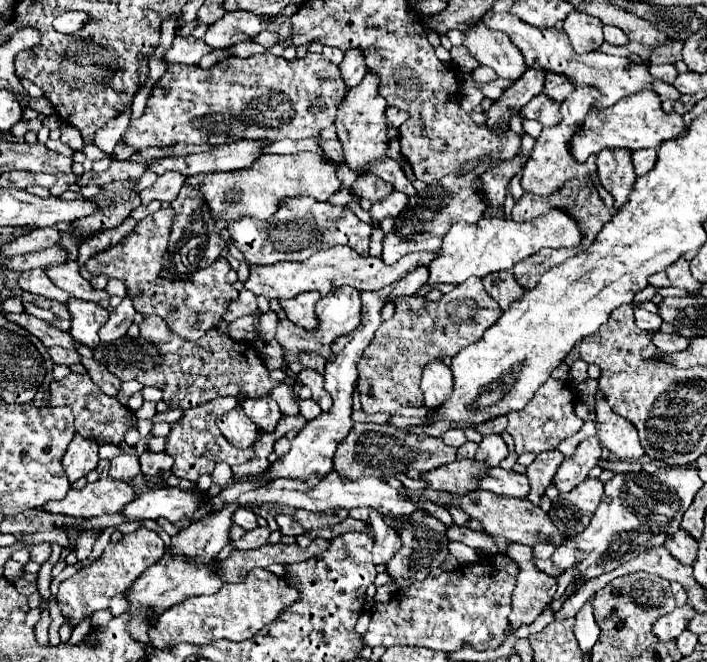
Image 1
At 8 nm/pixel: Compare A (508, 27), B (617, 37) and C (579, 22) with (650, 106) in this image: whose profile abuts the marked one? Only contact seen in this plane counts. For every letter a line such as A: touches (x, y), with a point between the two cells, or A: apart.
A: touches (629, 97)
B: apart
C: apart

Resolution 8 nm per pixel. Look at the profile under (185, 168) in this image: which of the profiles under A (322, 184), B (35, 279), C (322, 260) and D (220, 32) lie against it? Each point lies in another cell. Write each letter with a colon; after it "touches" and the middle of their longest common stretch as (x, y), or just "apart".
A: touches (227, 170)
B: apart
C: apart
D: apart

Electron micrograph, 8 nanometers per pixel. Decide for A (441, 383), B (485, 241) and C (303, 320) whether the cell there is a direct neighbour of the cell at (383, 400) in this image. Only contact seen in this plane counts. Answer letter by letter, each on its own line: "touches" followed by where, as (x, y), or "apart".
A: touches (421, 375)
B: touches (469, 278)
C: apart

